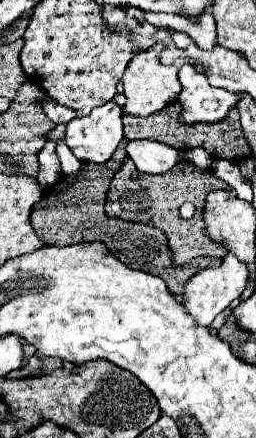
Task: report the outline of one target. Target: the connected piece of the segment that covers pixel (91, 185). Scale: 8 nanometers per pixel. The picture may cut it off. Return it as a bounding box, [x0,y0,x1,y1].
[31,138,221,294]

